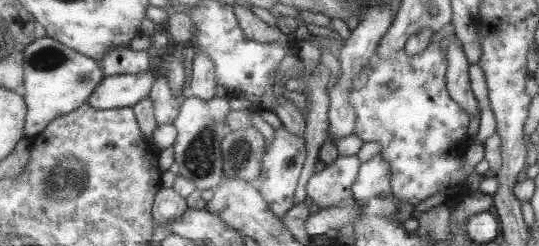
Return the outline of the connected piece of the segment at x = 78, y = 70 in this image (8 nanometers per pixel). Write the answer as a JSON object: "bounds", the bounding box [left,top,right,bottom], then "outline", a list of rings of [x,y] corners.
{"bounds":[24,36,108,138],"outline":[[[49,36],[35,40],[27,49],[25,72],[27,91],[24,95],[29,105],[27,132],[28,136],[34,138],[43,133],[56,119],[87,105],[108,75],[102,61],[82,54]]]}

